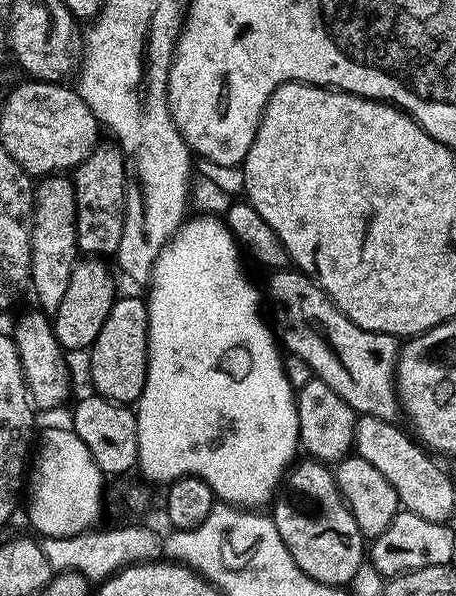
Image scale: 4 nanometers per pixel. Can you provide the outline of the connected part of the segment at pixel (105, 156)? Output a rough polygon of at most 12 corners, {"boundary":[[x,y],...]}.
{"boundary":[[99,143],[73,170],[76,239],[86,255],[117,254],[128,170]]}

